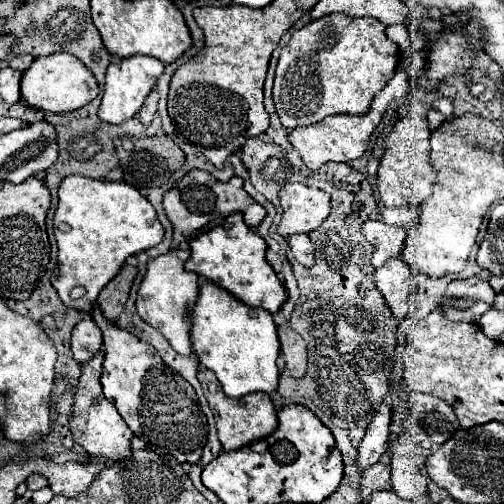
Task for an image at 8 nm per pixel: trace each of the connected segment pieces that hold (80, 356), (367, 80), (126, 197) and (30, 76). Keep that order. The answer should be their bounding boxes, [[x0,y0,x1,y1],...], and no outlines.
[[71,318,103,364],[273,12,399,130],[51,176,163,312],[21,52,99,112]]

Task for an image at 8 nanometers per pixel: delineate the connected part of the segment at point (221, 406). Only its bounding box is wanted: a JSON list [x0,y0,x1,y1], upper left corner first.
[199,370,277,450]

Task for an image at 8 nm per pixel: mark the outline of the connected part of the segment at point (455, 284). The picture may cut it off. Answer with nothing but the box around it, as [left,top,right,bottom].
[441,276,495,322]

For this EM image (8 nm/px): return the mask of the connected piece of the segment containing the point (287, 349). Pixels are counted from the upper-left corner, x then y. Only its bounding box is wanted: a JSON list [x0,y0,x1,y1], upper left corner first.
[279,328,307,378]

